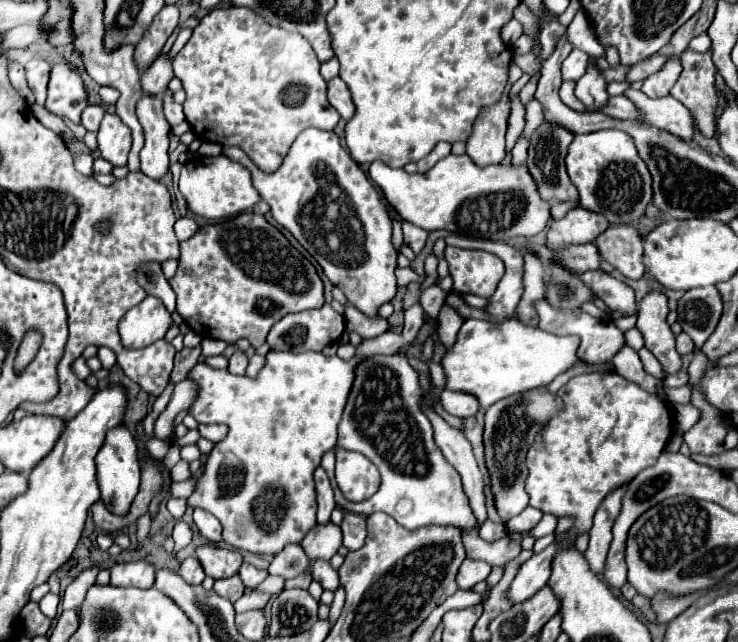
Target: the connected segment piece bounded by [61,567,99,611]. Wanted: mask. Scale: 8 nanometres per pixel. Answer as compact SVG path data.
M91 567L84 570L65 590L61 607L65 610L75 609L85 598L89 586L95 583L99 569Z

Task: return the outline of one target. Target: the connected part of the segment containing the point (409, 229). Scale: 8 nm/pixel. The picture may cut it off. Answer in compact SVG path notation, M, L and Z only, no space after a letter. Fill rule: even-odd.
M403 222L403 234L405 234L405 244L415 252L419 254L425 246L425 240L427 240L427 232L409 224L409 222Z

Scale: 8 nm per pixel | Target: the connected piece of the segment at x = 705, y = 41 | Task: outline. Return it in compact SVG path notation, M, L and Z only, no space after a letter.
M699 34L697 38L693 38L693 40L691 40L689 48L691 48L691 50L695 50L695 52L707 52L707 50L711 48L711 40L709 40L709 36L707 36L707 34Z

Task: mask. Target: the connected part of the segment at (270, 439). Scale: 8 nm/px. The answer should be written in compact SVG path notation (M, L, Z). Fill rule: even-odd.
M417 302L409 306L409 320L401 336L381 334L371 340L363 340L357 346L357 354L345 362L339 356L325 356L321 352L268 352L265 366L255 380L247 376L233 376L227 370L215 370L209 364L195 364L189 378L195 380L201 390L199 398L191 406L189 414L199 424L227 424L229 434L223 442L217 442L209 454L197 490L189 496L191 508L203 508L211 512L223 524L223 542L253 554L273 556L291 542L301 538L317 524L315 520L315 482L313 472L319 466L325 452L337 446L337 424L341 420L349 386L353 386L353 370L357 362L371 358L373 354L395 354L401 346L407 346L425 322L425 310Z

